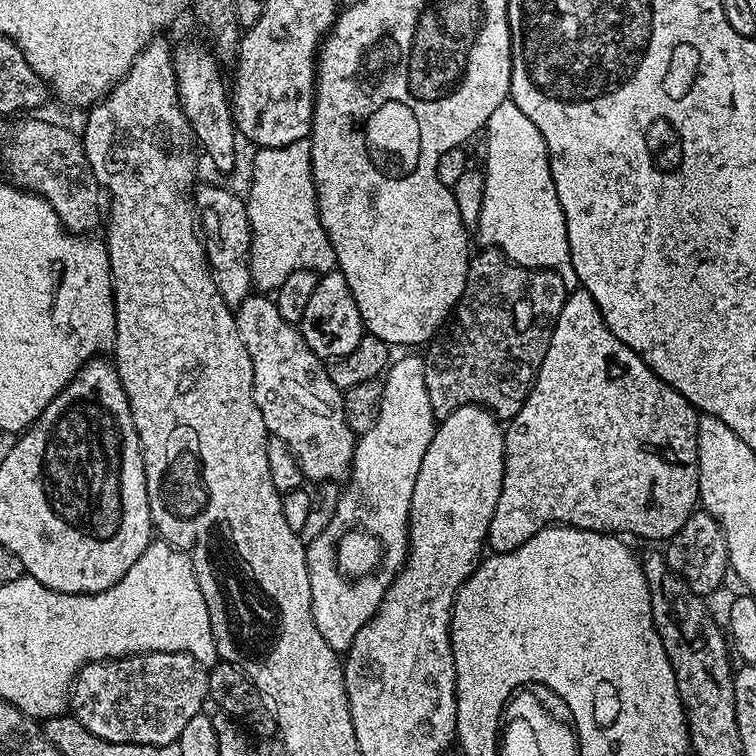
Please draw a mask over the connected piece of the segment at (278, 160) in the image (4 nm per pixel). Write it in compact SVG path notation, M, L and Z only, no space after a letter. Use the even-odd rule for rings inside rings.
M311 139L275 146L260 146L255 152L256 157L252 160L252 185L249 186L248 192L246 191L252 241L255 244L328 244L330 238L320 221L316 187L312 177Z

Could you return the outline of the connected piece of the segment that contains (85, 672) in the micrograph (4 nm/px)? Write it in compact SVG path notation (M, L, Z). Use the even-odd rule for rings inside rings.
M148 650L143 653L136 653L133 656L122 656L118 659L103 659L97 663L88 663L86 667L77 672L76 679L73 681L72 690L69 697L71 713L76 720L82 722L82 726L90 730L92 734L97 734L100 738L110 742L122 742L132 745L170 745L177 743L190 719L198 716L203 711L203 704L207 703L208 697L208 671L207 667L198 662L193 655L186 654L182 650Z

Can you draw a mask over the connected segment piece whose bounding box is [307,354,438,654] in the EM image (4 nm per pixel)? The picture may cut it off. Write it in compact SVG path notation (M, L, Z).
M423 355L404 356L401 360L393 359L390 367L387 369L386 375L383 377L382 383L384 386L384 393L382 394L382 406L378 410L378 422L374 422L374 426L370 426L370 430L359 433L356 449L352 455L352 466L350 469L352 492L345 491L343 495L341 495L338 506L336 507L336 517L332 519L330 526L326 526L326 530L318 539L311 541L311 543L307 545L314 622L322 634L322 638L326 638L326 642L337 654L347 653L348 647L352 645L352 639L356 636L357 630L368 622L373 613L371 607L363 608L362 605L356 604L356 588L365 588L368 592L377 591L376 593L387 588L390 583L390 571L388 572L388 567L390 567L391 564L396 564L395 566L403 565L408 555L408 515L410 514L410 498L414 494L414 482L418 478L418 470L422 466L422 454L426 454L426 446L430 446L430 438L436 432L436 425L438 423L437 417L433 416L430 410L430 394L426 394Z

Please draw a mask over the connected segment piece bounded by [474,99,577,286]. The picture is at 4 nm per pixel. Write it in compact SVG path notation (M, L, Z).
M511 99L504 100L494 114L490 114L486 125L488 132L488 157L484 160L484 197L482 214L478 218L474 232L480 235L484 248L498 248L518 266L527 268L545 268L557 272L564 283L572 286L577 283L576 271L570 258L570 242L566 234L566 218L562 202L558 202L558 190L548 161L548 147L534 122L518 110Z

